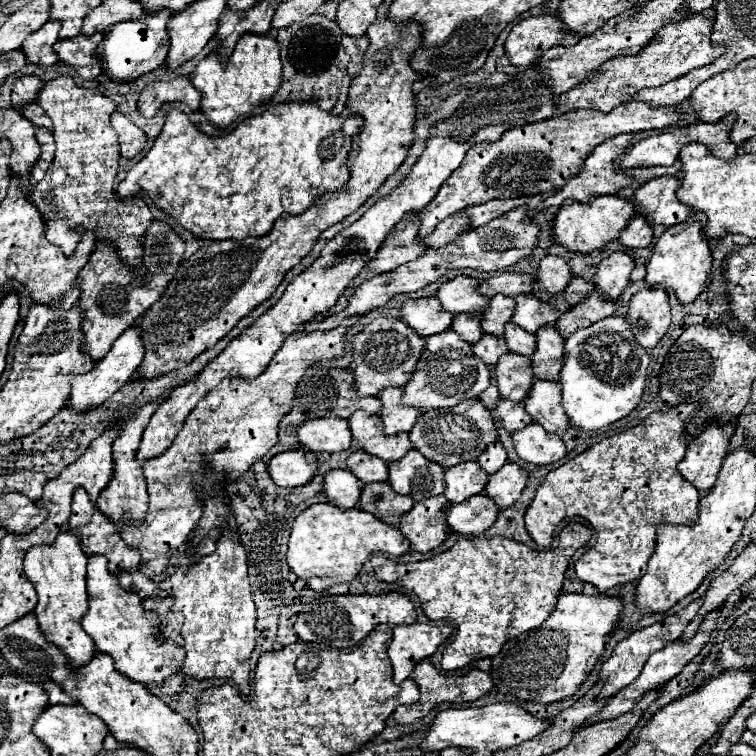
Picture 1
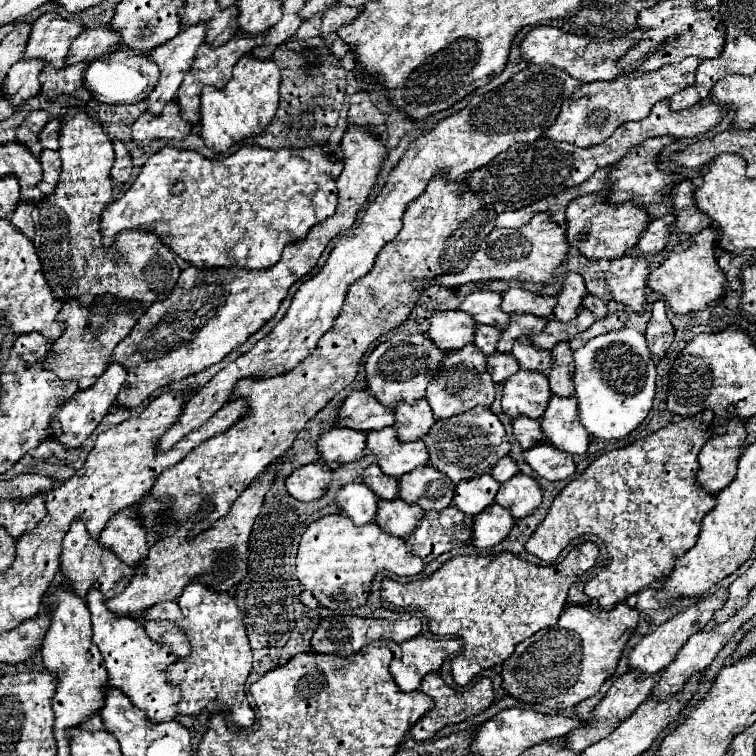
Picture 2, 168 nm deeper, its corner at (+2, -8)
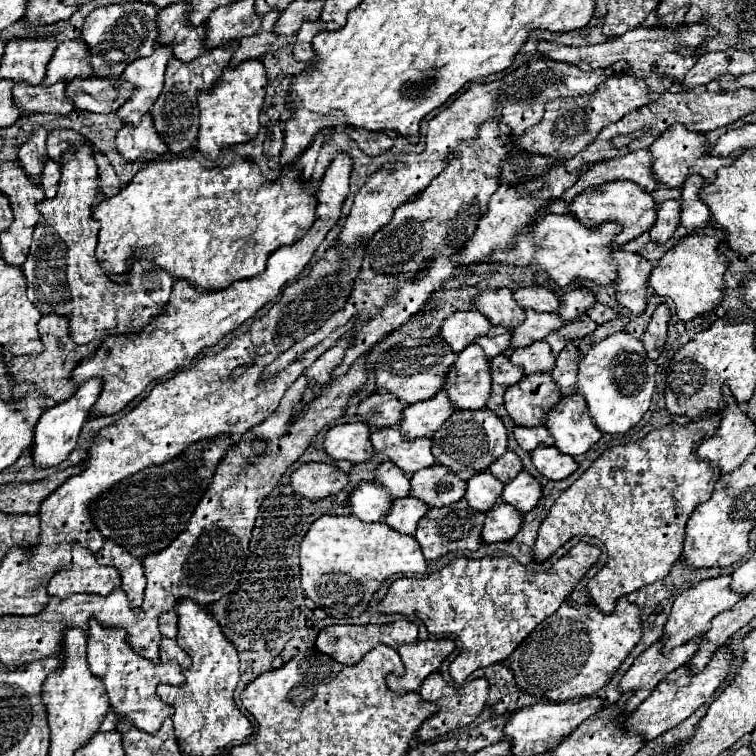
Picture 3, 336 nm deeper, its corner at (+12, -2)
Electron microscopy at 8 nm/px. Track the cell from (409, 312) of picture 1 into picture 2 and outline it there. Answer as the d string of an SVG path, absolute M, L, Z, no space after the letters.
M436 312L428 338L446 352L456 352L474 340L478 322L466 312Z

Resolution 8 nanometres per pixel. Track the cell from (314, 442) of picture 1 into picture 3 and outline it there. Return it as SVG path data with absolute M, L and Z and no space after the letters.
M346 422L328 428L324 436L324 450L334 460L346 460L352 464L364 462L372 456L372 444L368 442L370 428L364 422Z

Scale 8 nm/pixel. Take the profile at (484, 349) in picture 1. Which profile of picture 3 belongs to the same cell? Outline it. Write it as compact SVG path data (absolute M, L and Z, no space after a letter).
M504 354L490 358L490 368L492 368L492 380L504 388L516 384L524 376L524 372L518 366L512 366L512 362Z

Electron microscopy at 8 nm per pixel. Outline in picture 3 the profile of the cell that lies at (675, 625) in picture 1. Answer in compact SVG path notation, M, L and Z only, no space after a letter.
M718 576L718 578L710 578L710 580L704 580L704 582L698 582L696 586L684 590L680 596L676 596L674 604L672 604L672 610L670 610L670 616L664 624L664 634L662 638L666 640L664 646L662 646L662 652L670 652L672 648L676 646L682 646L686 642L690 642L692 638L704 634L710 626L710 620L728 610L730 606L734 606L738 600L742 598L742 594L734 594L730 590L730 576Z

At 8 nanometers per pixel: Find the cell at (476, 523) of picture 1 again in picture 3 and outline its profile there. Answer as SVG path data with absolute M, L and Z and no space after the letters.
M498 502L492 510L486 512L486 522L482 526L482 540L484 542L506 542L508 538L516 536L520 528L522 514L512 508L510 504Z

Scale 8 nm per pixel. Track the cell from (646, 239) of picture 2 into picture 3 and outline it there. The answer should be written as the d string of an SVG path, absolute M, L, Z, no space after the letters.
M668 200L662 202L658 206L658 214L656 214L656 222L654 226L648 230L650 234L650 242L654 244L664 244L676 230L680 220L680 204L678 200Z

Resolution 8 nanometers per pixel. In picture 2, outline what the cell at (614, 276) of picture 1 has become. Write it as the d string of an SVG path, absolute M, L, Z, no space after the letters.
M624 256L610 262L606 282L612 288L612 296L618 304L630 306L630 310L642 314L646 304L646 276L650 264L642 256Z

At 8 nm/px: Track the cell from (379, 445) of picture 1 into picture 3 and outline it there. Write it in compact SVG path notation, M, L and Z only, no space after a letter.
M388 426L372 432L370 442L376 452L384 454L408 476L434 464L434 456L430 452L432 442L428 438L404 438L398 426Z

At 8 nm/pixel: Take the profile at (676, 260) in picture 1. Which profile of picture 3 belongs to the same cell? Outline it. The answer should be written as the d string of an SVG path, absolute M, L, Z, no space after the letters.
M704 228L696 230L694 234L688 234L682 238L672 250L668 250L656 268L650 272L650 286L658 296L666 296L674 302L676 316L684 322L692 320L694 316L700 316L704 312L710 312L724 294L724 272L726 262L718 254L718 244L724 238L724 232L718 228Z

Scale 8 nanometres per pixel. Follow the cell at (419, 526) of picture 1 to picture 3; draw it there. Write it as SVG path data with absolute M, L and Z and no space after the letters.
M458 500L444 508L430 508L426 516L418 522L414 538L418 540L424 558L434 560L434 558L444 556L446 552L476 550L482 544L482 538L480 538L482 524L484 524L484 514L478 510L472 510L466 500Z

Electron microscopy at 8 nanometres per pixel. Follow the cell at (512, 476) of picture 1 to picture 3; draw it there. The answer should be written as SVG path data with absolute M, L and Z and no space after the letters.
M522 470L516 478L512 478L510 482L504 484L500 498L502 498L502 502L512 504L520 514L526 514L536 506L536 502L540 498L540 484L536 482L536 478L532 474Z

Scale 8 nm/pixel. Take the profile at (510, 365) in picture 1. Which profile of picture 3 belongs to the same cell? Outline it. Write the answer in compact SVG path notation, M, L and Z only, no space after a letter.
M550 374L524 376L514 386L506 388L504 406L514 424L518 426L538 426L544 422L546 412L562 398L558 386L552 382Z

